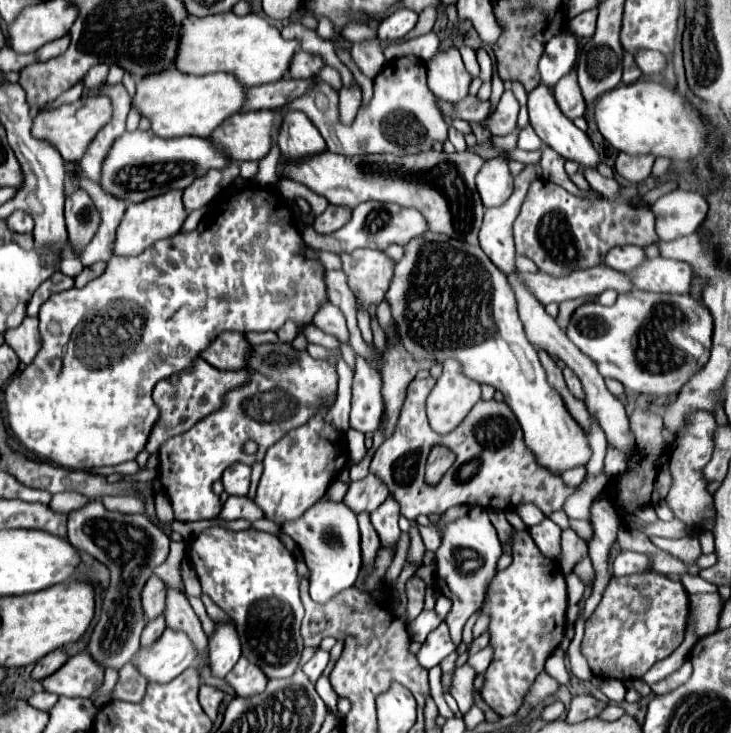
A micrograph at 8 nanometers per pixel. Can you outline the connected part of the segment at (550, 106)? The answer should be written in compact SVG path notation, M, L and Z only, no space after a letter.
M539 84L533 92L529 92L527 108L529 108L529 122L535 134L543 140L543 144L559 152L565 160L575 160L581 168L595 168L595 170L599 168L599 152L595 150L591 138L583 130L579 130L569 118L565 118L565 114L557 108L553 94L543 84Z

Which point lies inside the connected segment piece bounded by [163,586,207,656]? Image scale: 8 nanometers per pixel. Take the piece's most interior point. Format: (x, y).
(179, 615)

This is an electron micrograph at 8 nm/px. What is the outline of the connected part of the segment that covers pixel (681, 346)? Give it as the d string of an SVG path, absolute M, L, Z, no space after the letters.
M639 246L611 248L603 264L617 272L631 272L635 268L629 278L639 290L619 294L613 306L599 302L581 304L567 324L567 338L597 364L601 376L619 380L631 394L667 396L679 392L685 380L709 360L713 334L709 310L689 296L693 268L687 262L661 256L645 258Z

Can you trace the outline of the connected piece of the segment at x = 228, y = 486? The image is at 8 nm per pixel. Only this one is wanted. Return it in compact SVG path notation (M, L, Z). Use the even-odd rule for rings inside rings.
M231 464L227 472L223 474L223 486L225 492L231 496L247 496L249 484L251 484L251 466L249 464Z

